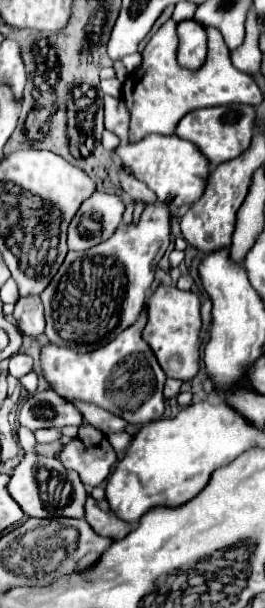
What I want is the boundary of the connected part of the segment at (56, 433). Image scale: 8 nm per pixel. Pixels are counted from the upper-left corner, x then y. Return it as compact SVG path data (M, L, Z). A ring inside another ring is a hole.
M39 429L35 431L35 437L39 443L53 443L61 439L61 431L59 429Z

